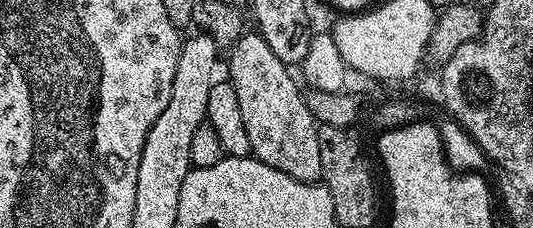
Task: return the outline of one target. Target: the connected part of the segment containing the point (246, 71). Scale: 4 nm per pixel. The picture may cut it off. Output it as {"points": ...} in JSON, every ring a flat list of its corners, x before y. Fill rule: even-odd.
{"points":[[244,33,230,47,229,55,229,82,237,89,241,118,249,132,251,155,297,181,319,183,323,177,321,149,317,146,319,127,315,114,307,108,304,92,299,92,300,84,297,79,295,84,294,77,287,72,290,71,288,64,279,60,257,33]]}

